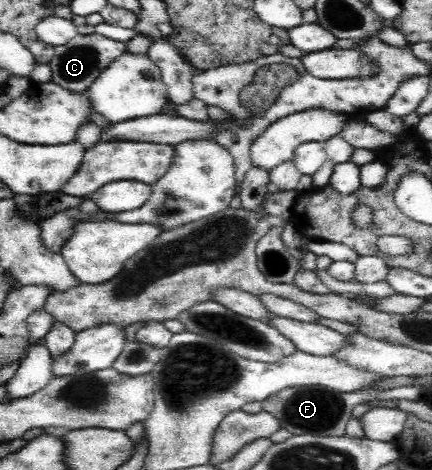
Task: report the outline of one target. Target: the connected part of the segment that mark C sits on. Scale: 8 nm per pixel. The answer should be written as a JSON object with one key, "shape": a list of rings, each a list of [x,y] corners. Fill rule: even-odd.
{"shape":[[[98,33],[91,35],[77,34],[68,43],[54,47],[55,54],[50,60],[52,69],[51,81],[58,83],[69,91],[84,92],[88,87],[92,87],[95,79],[101,74],[103,69],[114,59],[120,57],[126,51],[126,44],[114,39],[108,39]]]}

